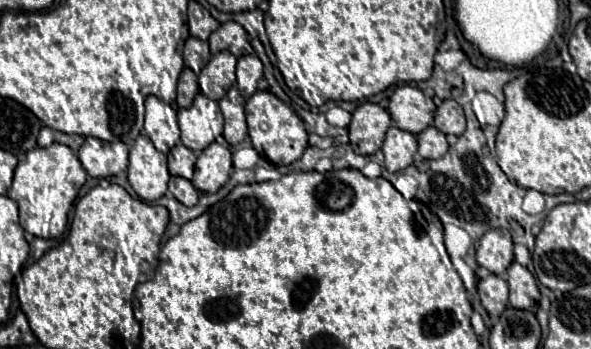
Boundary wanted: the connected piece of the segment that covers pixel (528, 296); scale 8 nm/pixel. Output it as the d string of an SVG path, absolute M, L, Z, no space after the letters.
M513 261L507 269L507 281L509 281L509 301L517 309L529 309L535 311L539 303L539 289L537 281L531 275L531 271L517 261Z

